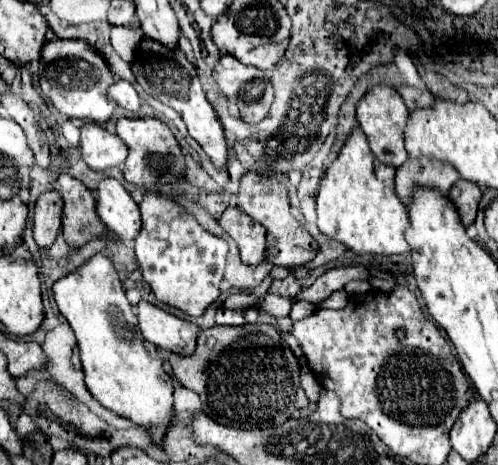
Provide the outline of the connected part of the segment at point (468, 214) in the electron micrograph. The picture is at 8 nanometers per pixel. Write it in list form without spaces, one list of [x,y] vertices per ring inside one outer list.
[[[457,180],[449,194],[453,204],[457,204],[459,214],[461,214],[461,222],[465,226],[469,226],[471,222],[475,222],[477,216],[477,206],[479,206],[479,198],[481,198],[481,190],[477,184],[469,182],[469,180]]]

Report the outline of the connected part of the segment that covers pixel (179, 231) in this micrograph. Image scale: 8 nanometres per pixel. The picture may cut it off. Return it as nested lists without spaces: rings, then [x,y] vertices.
[[[145,192],[139,210],[143,224],[135,236],[135,254],[145,282],[161,302],[187,316],[203,316],[221,296],[219,284],[223,280],[229,242],[205,230],[193,214],[161,192]]]

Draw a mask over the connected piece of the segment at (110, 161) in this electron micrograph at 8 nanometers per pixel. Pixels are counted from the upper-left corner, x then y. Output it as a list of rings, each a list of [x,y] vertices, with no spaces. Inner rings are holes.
[[[95,122],[81,126],[81,156],[89,168],[103,172],[113,166],[121,166],[127,158],[127,146],[117,134],[109,134]]]

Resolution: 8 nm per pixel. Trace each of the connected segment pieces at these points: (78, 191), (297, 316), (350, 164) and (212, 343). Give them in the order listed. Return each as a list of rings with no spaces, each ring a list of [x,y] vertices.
[[[59,176],[57,190],[65,200],[63,238],[71,248],[81,248],[93,238],[107,238],[107,226],[95,212],[93,194],[75,178]]]
[[[301,300],[301,302],[297,302],[297,304],[291,308],[291,314],[289,314],[289,318],[291,318],[293,322],[299,322],[299,320],[303,320],[303,318],[311,316],[313,312],[315,312],[313,304],[311,304],[311,302],[305,302],[305,300]]]
[[[359,126],[351,130],[319,186],[317,226],[325,236],[343,242],[355,252],[391,256],[411,250],[405,240],[405,228],[409,226],[407,208],[395,192],[395,168],[373,156],[367,136]]]
[[[245,324],[245,326],[215,326],[199,332],[197,350],[193,356],[173,356],[169,358],[175,378],[181,386],[193,390],[201,398],[203,414],[211,416],[223,426],[237,426],[243,430],[255,428],[277,428],[289,420],[295,412],[309,406],[305,392],[299,386],[299,360],[293,360],[291,348],[281,340],[279,328],[273,324]]]

